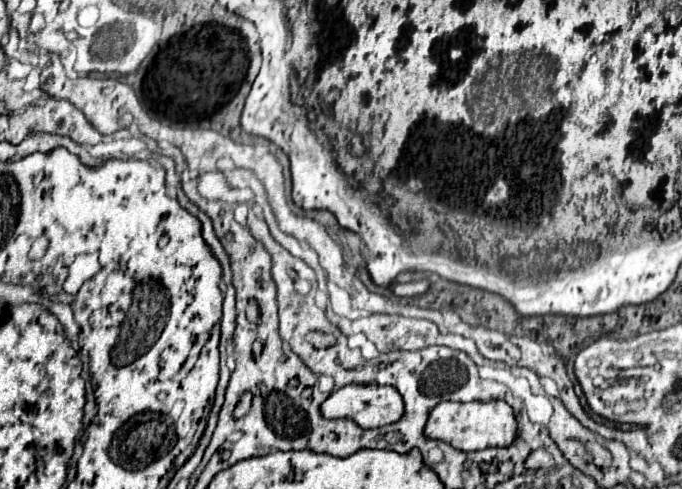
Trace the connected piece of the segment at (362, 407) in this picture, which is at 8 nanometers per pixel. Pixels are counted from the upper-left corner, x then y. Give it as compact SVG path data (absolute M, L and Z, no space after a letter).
M346 385L332 393L324 403L322 403L322 415L328 419L342 419L348 417L356 421L360 427L370 429L370 427L382 427L390 425L402 419L404 415L404 403L400 393L394 387L364 387L364 385Z

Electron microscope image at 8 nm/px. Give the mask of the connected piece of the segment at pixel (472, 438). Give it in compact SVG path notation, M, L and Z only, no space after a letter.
M488 401L488 403L438 403L428 413L428 421L424 427L424 435L428 439L438 439L454 449L464 453L486 449L486 447L506 447L516 437L516 421L510 405L504 401Z

